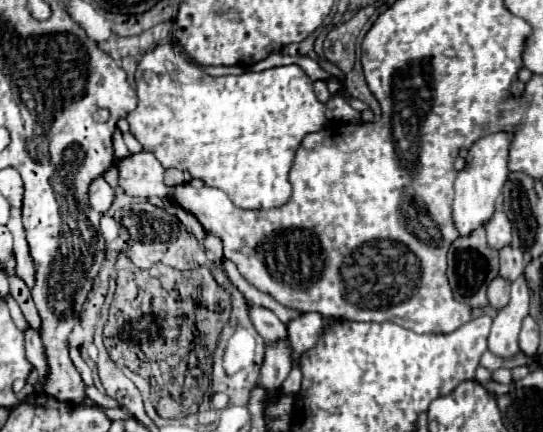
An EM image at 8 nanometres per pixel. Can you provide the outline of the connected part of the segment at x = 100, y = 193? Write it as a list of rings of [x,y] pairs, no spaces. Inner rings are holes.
[[[103,176],[95,178],[89,186],[89,204],[91,204],[91,208],[97,210],[97,212],[107,212],[113,200],[115,200],[115,192],[105,182],[105,178]]]

